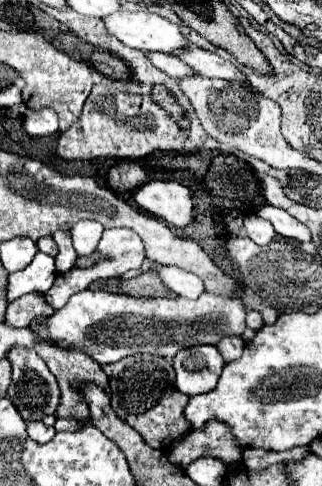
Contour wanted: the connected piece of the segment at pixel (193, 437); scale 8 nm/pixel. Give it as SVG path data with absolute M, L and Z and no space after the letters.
M207 422L205 430L189 430L169 448L169 460L183 470L203 456L217 458L225 464L243 460L243 450L237 450L237 442L233 442L233 434L229 434L225 422Z

